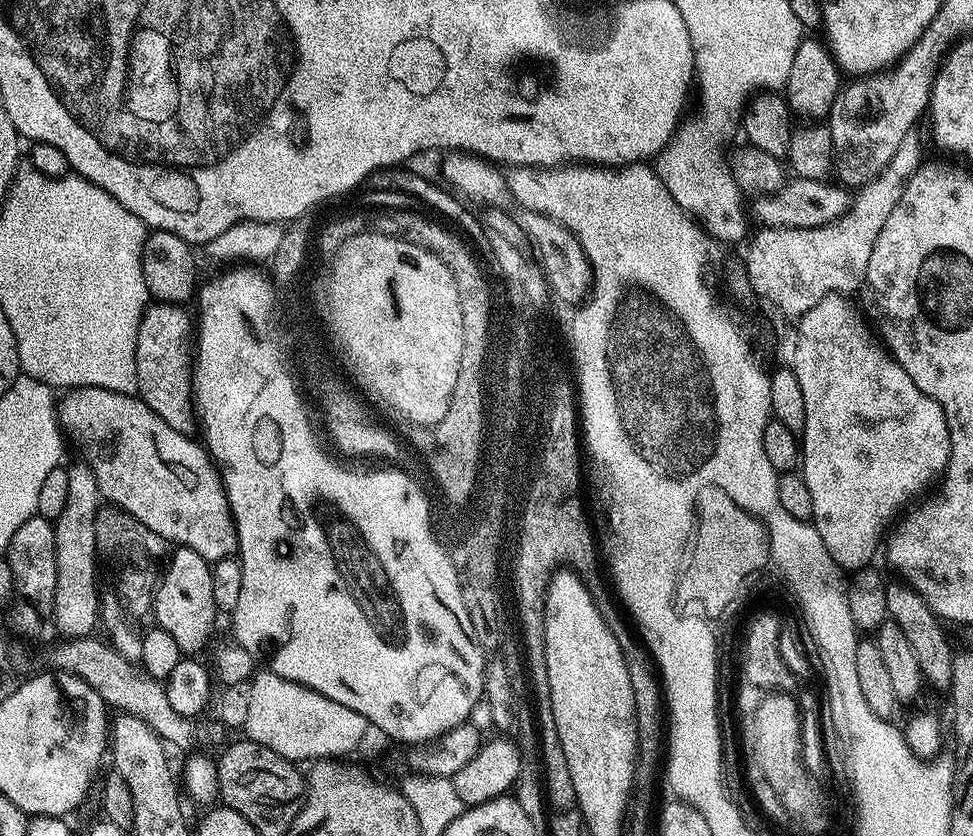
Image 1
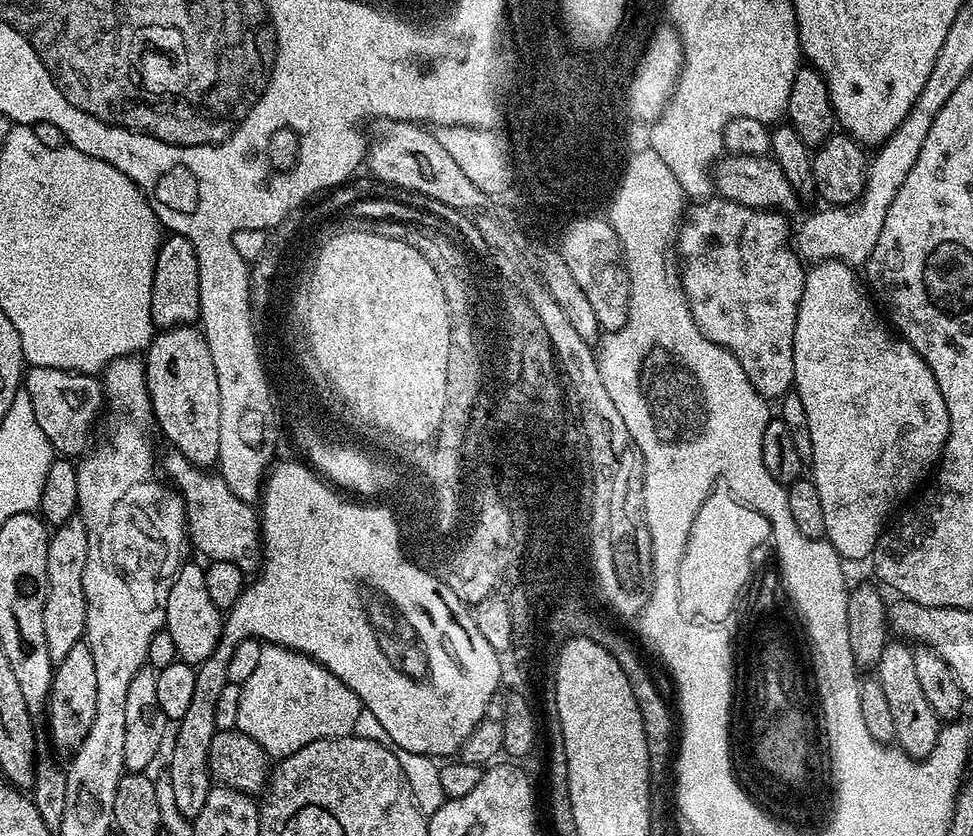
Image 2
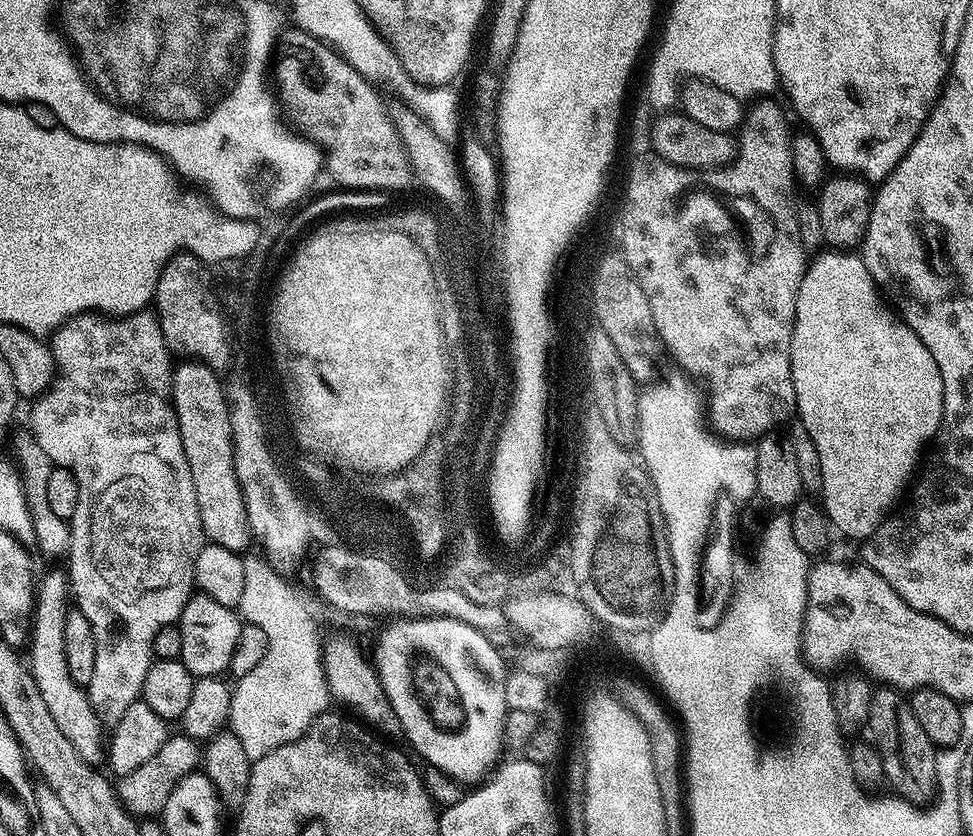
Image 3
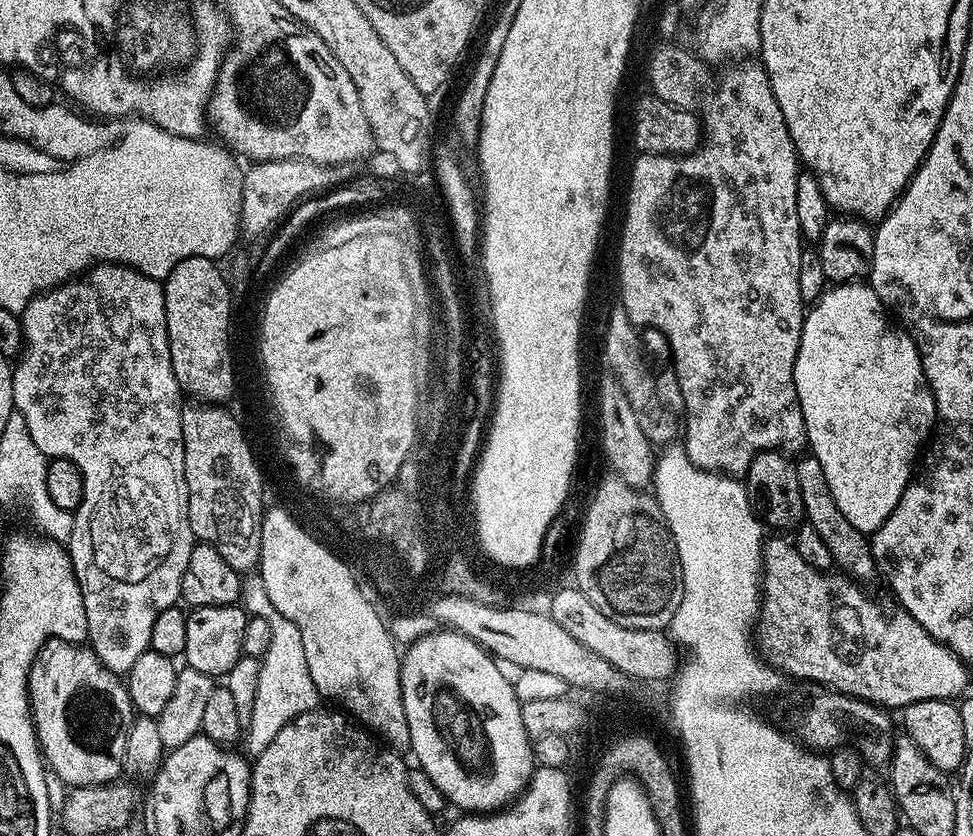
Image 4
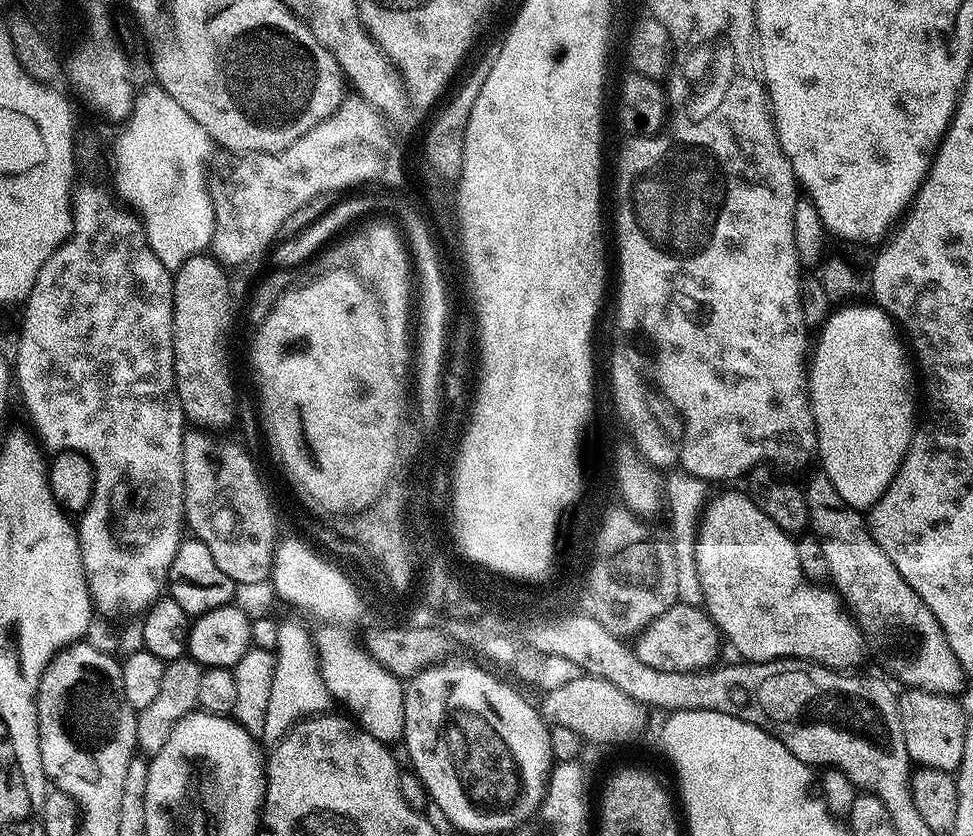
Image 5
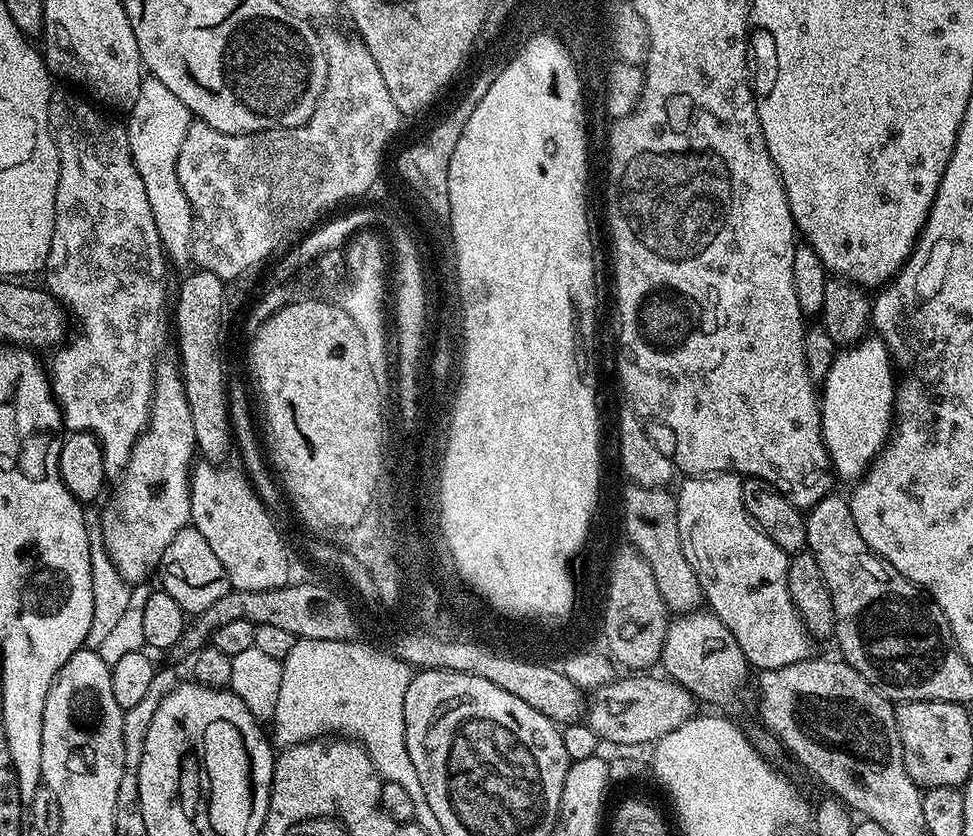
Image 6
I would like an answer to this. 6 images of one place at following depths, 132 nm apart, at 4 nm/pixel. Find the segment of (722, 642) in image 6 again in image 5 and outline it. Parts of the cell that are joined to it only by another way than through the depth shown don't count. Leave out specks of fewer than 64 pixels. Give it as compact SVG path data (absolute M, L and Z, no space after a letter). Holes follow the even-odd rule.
M678 602L666 610L666 614L654 618L654 622L647 624L635 637L634 651L639 660L646 662L646 666L654 666L654 670L694 672L711 668L717 663L716 655L722 645L720 629L712 623L711 616L703 607L695 608L684 603Z

